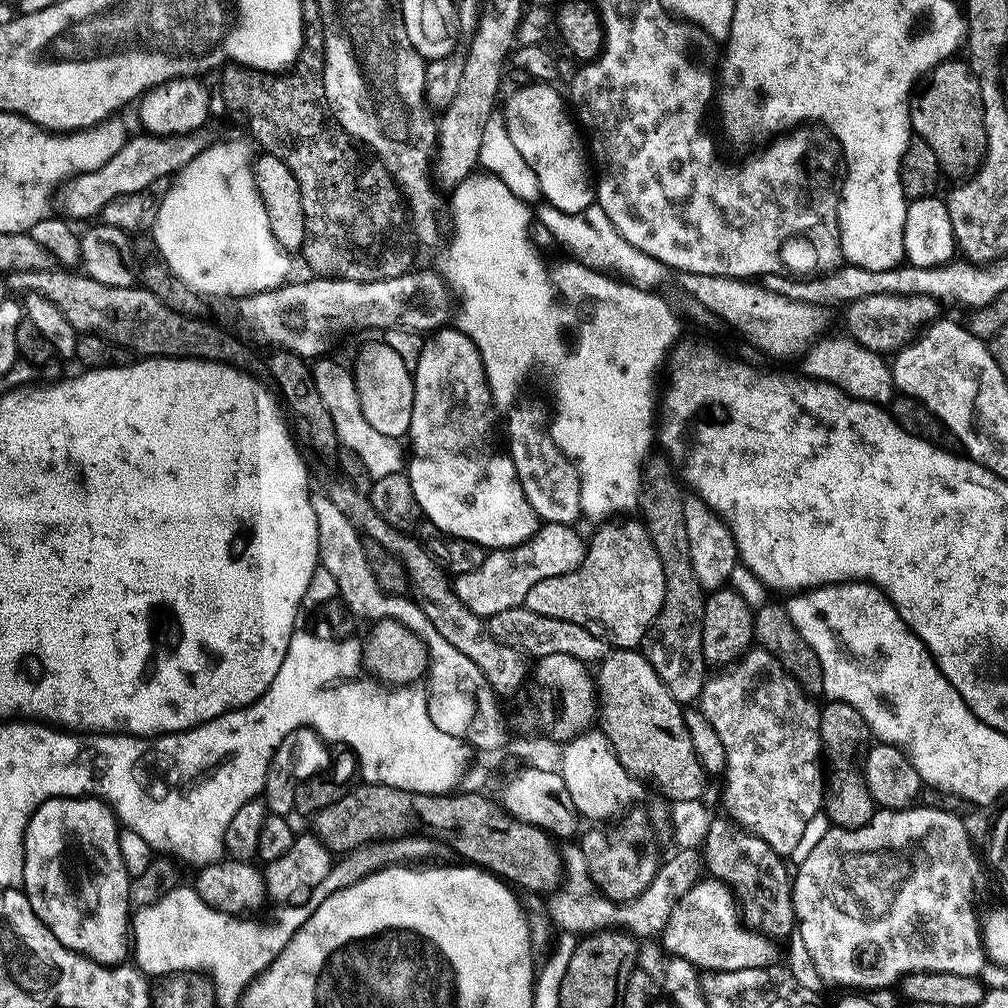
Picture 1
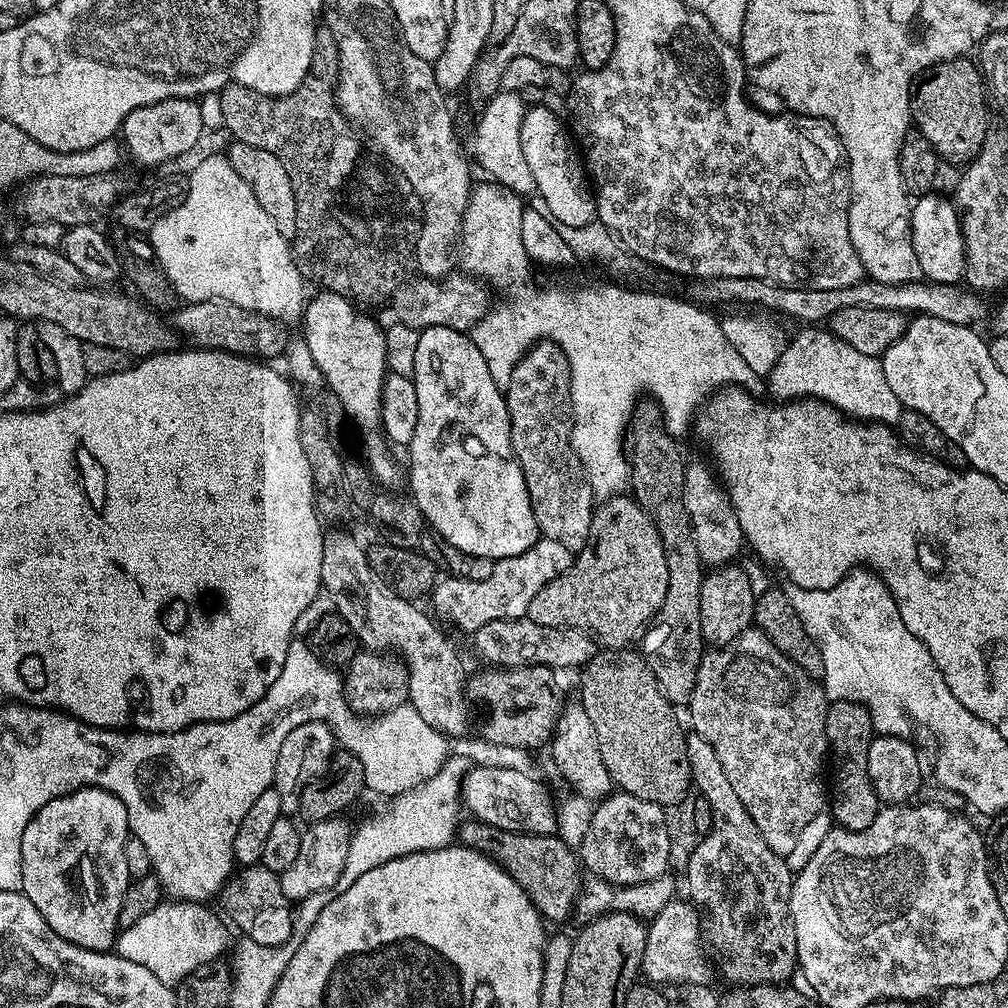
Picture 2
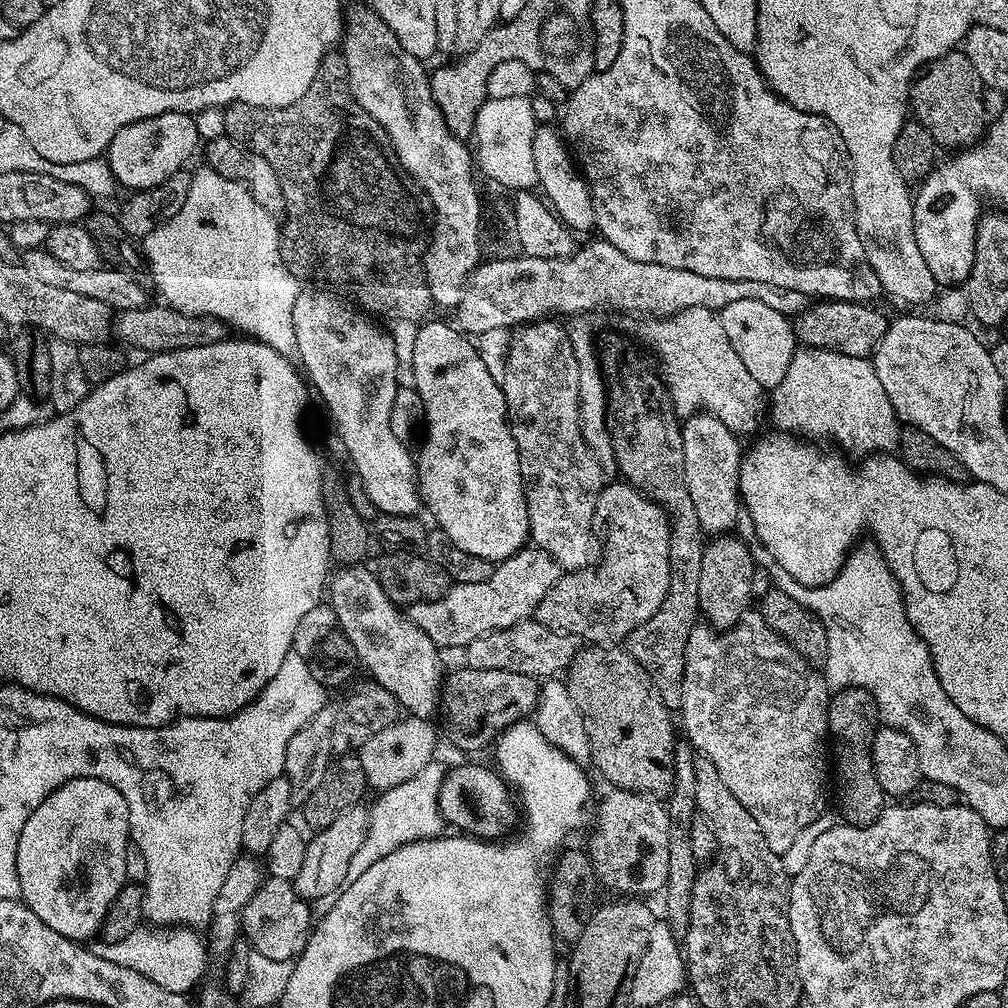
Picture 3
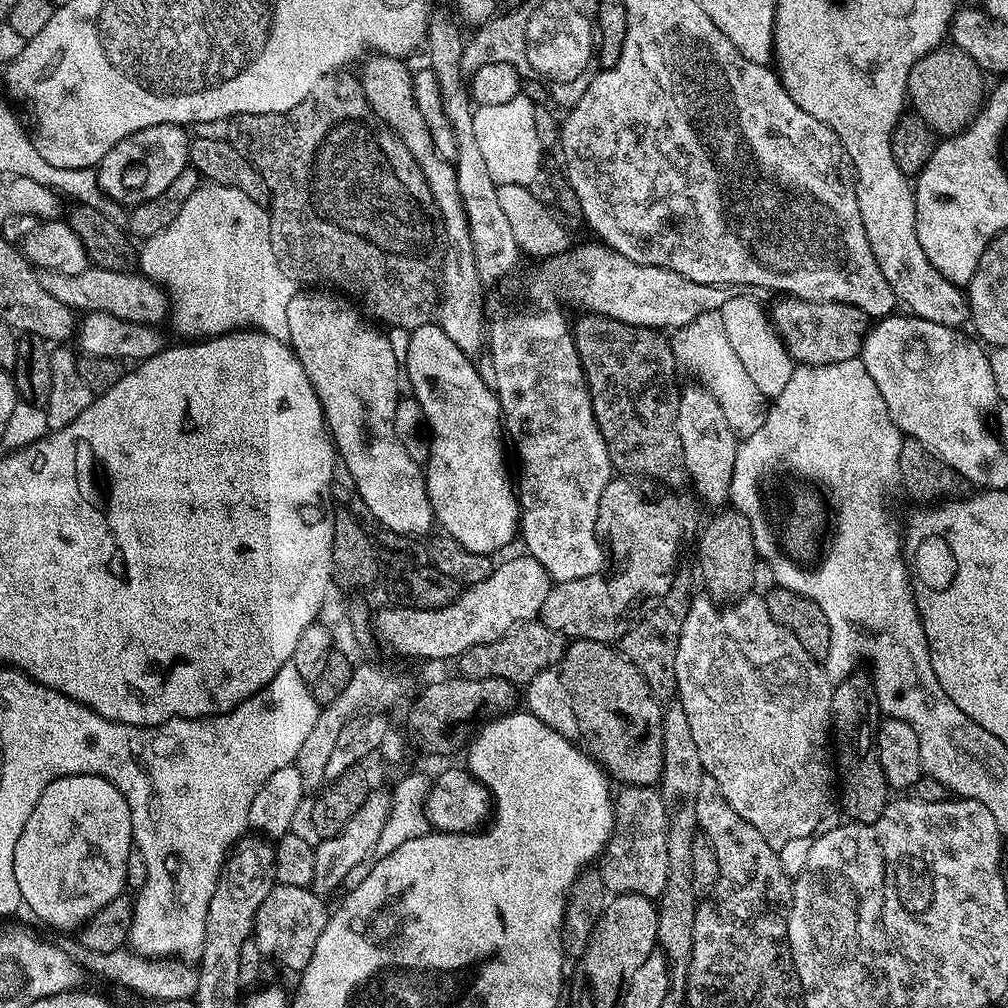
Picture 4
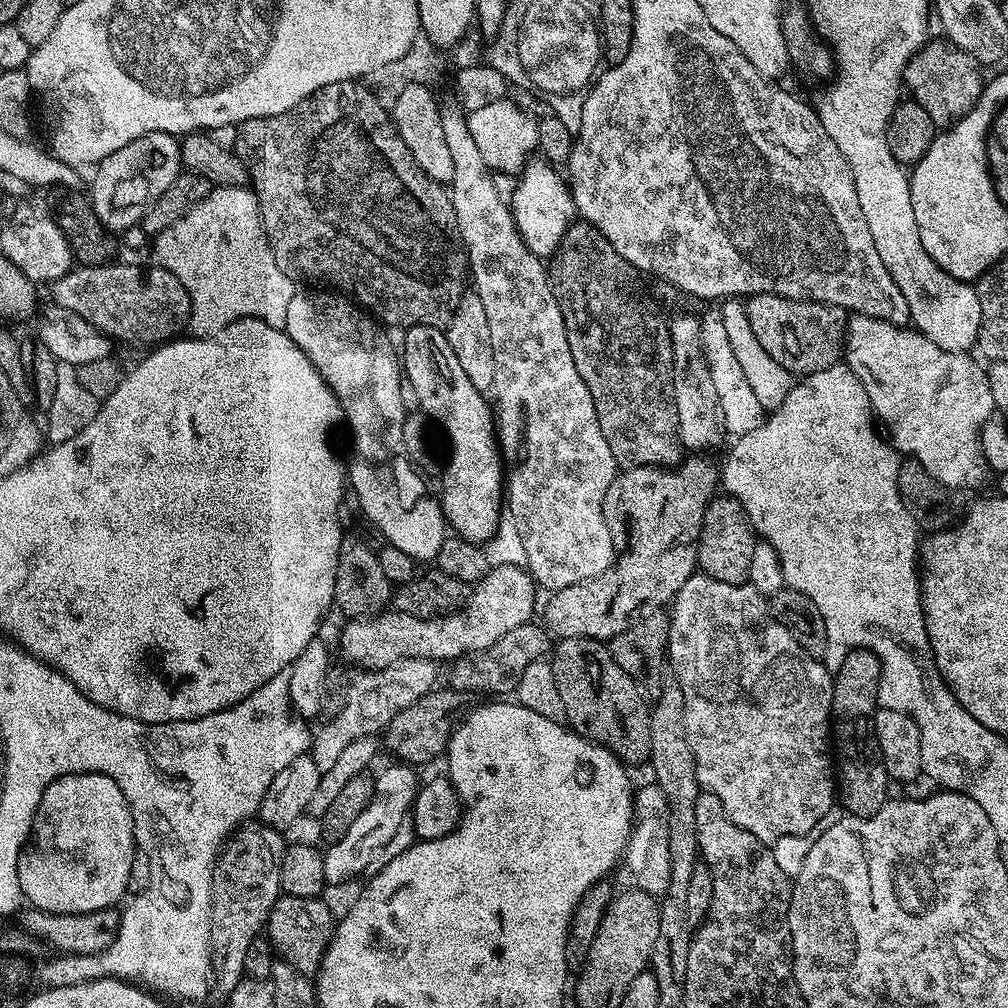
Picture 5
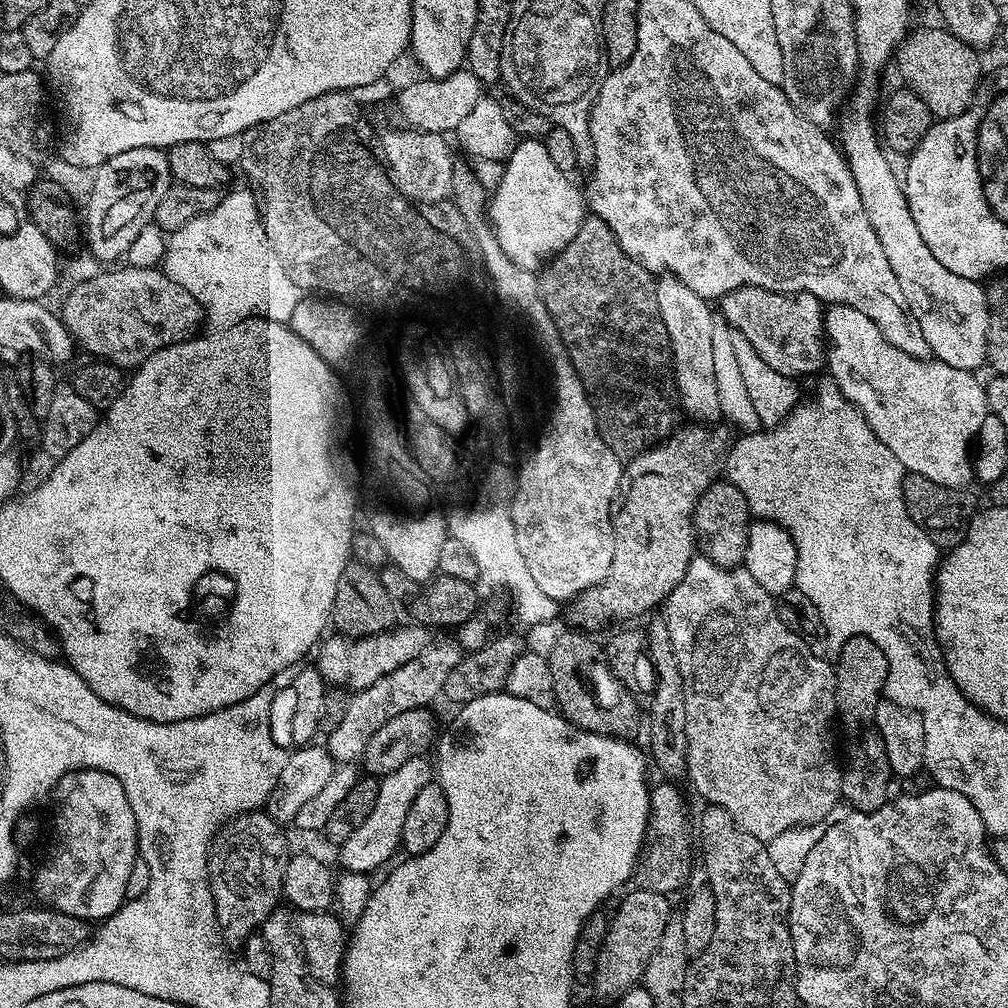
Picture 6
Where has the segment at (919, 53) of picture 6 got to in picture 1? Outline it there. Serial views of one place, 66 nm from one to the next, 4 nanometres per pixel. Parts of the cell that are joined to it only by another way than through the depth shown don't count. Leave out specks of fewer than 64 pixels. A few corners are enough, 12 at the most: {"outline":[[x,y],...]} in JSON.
{"outline":[[935,64],[908,101],[912,131],[941,169],[984,161],[980,79]]}

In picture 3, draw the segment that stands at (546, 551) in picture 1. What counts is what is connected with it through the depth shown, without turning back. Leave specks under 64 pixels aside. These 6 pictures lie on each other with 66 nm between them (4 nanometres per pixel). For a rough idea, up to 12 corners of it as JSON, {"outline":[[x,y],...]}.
{"outline":[[535,546],[406,615],[437,648],[529,619],[561,575]]}

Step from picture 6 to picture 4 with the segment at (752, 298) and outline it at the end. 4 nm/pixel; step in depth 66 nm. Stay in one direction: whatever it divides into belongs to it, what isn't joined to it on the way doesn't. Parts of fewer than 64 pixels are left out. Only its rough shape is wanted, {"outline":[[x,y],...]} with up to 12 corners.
{"outline":[[777,299],[772,327],[797,365],[859,357],[858,306]]}

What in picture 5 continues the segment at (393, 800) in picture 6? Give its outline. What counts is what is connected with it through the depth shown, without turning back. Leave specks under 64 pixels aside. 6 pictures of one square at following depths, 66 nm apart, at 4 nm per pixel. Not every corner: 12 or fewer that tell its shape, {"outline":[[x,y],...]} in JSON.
{"outline":[[392,762],[340,840],[323,849],[325,885],[363,874],[406,824],[415,767]]}

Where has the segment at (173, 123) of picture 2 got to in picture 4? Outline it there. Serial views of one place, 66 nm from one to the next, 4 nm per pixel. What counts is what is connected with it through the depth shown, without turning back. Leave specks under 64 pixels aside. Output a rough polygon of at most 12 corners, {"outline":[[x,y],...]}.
{"outline":[[178,124],[138,130],[100,159],[109,201],[158,198],[189,167]]}

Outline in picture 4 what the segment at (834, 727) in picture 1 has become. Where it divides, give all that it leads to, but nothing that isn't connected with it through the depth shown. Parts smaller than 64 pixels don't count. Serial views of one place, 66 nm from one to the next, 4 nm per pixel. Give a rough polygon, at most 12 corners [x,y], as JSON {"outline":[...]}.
{"outline":[[867,671],[832,690],[838,800],[872,824],[890,803]]}

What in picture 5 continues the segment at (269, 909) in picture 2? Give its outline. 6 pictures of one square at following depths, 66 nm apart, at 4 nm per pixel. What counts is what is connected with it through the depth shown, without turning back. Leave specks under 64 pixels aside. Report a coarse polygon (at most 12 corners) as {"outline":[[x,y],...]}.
{"outline":[[281,895],[266,936],[309,978],[334,931],[317,897]]}

